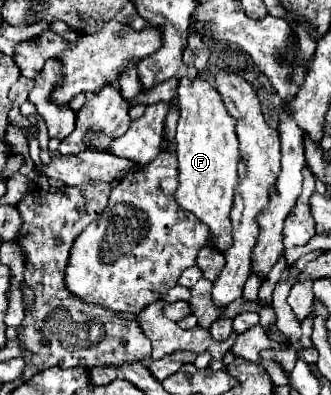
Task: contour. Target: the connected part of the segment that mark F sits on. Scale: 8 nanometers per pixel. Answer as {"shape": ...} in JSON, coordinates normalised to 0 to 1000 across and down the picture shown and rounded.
{"shape":[[[604,197],[586,203],[580,213],[568,203],[538,203],[538,258],[544,258],[544,304],[532,324],[532,400],[538,400],[544,461],[526,486],[526,501],[544,516],[544,527],[574,532],[604,562],[616,562],[634,577],[634,608],[647,613],[647,628],[659,638],[683,638],[689,618],[701,618],[695,532],[701,532],[707,481],[719,466],[719,405],[725,405],[719,354],[707,334],[713,304],[683,284],[665,233]]]}

